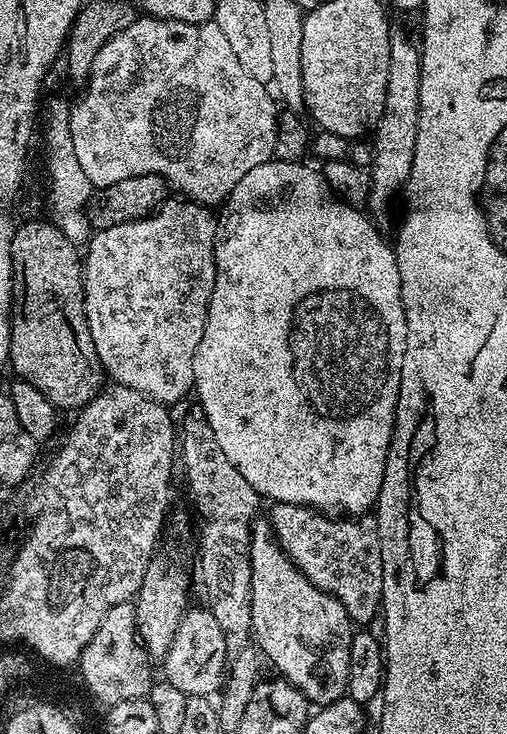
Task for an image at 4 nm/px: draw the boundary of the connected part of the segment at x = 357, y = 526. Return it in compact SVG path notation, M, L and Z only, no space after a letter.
M307 504L271 505L270 523L276 543L314 586L328 592L346 610L353 625L368 626L382 612L382 546L375 515L333 518Z

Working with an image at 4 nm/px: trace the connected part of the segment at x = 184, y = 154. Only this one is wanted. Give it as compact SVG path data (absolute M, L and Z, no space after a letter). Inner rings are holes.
M141 15L98 50L82 91L80 101L71 105L70 138L74 138L74 158L78 158L78 166L90 178L93 189L138 174L158 174L187 199L220 206L254 166L273 159L277 101L269 85L258 82L242 68L229 39L213 19L205 24L187 24Z

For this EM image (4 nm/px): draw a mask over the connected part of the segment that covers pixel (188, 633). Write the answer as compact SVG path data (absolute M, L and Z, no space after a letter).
M189 607L178 622L178 628L174 630L170 650L162 658L162 676L169 684L178 686L178 690L182 690L187 697L212 698L221 691L229 660L230 653L226 650L226 638L222 638L218 618L214 618L214 614L209 612L207 607Z

